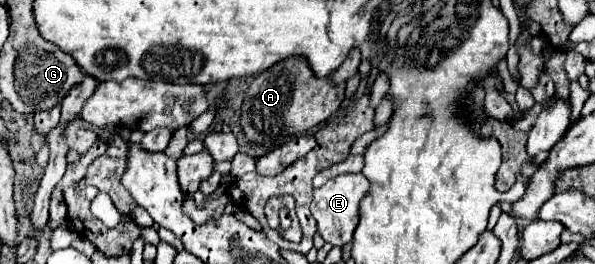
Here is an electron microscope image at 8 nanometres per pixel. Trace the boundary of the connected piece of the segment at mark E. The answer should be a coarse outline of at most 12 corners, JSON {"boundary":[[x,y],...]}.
{"boundary":[[361,173],[315,189],[317,233],[333,247],[351,243],[359,203],[369,191]]}

